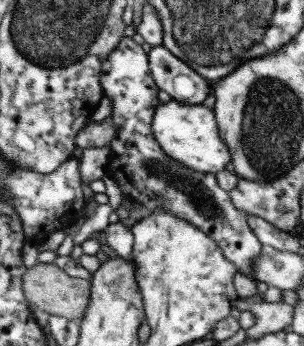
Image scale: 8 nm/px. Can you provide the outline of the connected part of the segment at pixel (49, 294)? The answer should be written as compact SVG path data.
M36 262L36 266L28 268L22 276L22 291L26 300L32 302L39 310L54 316L64 316L68 320L84 318L88 300L90 300L90 279L74 278L64 272L56 264Z

